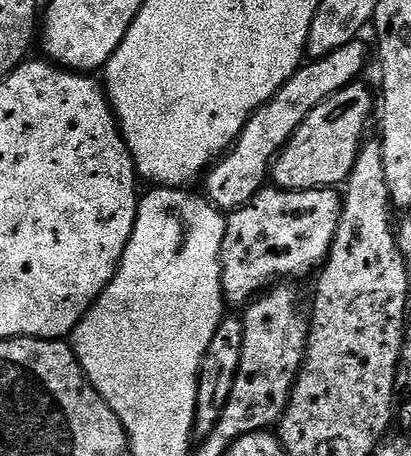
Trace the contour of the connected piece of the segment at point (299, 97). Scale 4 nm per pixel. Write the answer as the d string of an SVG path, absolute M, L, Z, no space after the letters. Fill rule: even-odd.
M362 40L344 42L331 50L334 50L331 54L299 66L276 94L248 119L233 146L206 171L204 194L219 210L233 212L251 202L267 185L274 159L290 142L296 128L304 124L308 112L325 98L331 98L345 86L353 84L361 75L358 73L366 66L366 46Z

